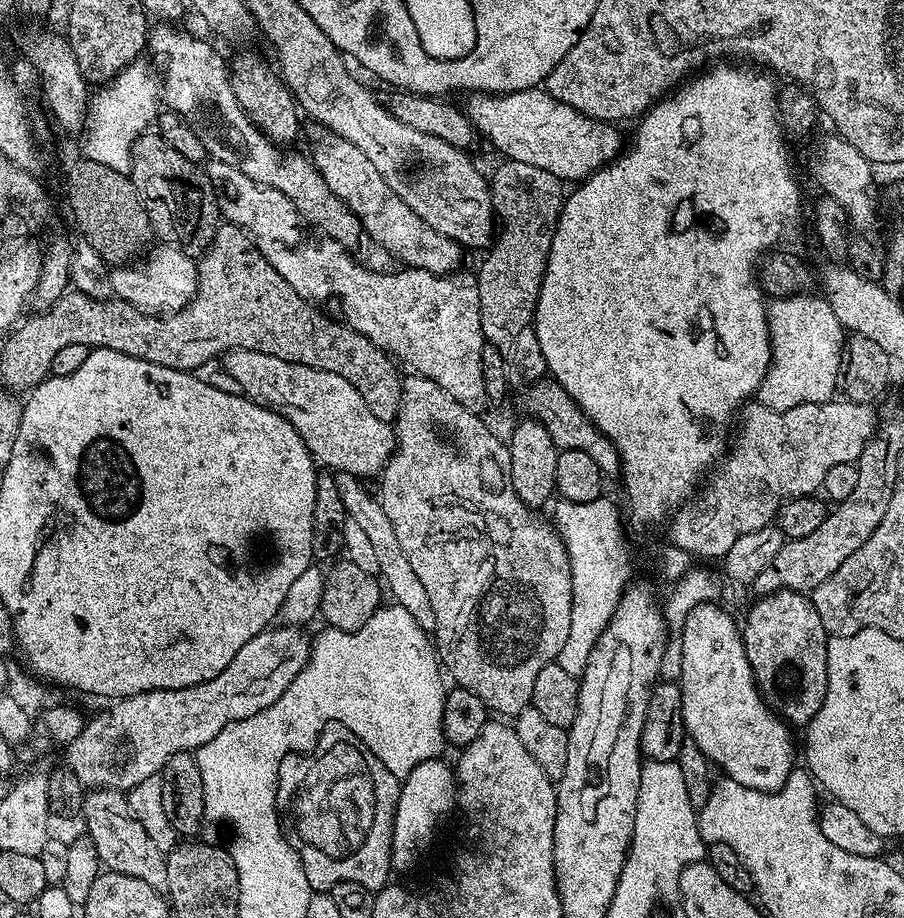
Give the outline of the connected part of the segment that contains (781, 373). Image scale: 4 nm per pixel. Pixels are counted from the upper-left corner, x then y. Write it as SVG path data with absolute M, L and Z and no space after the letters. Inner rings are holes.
M812 295L782 296L767 305L768 332L772 336L772 366L756 391L755 399L770 410L790 410L805 400L823 402L837 395L846 347L846 329L838 322L834 310L830 310L828 301L819 295Z

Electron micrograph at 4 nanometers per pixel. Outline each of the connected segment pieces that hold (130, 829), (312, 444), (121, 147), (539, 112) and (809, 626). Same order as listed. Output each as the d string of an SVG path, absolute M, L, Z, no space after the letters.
M97 788L84 797L82 821L87 839L91 840L94 850L98 850L101 865L109 872L130 874L130 878L140 878L146 886L159 890L166 889L166 856L154 846L150 834L142 830L142 822L132 816L128 809L128 797L123 792L109 788Z
M235 348L224 353L222 363L243 395L287 418L294 430L298 430L309 454L325 469L349 472L361 478L375 477L383 472L396 451L393 425L374 418L370 406L366 406L366 398L362 398L346 378L338 378L338 374L314 366L286 362L274 358L274 354L262 354L258 350Z
M138 59L105 84L108 85L97 96L95 93L88 105L88 137L84 140L83 155L94 162L102 162L102 166L110 166L110 170L128 174L132 170L132 144L153 127L158 116L158 76L151 63Z
M537 86L534 88L527 88L521 92L501 92L499 94L472 94L467 97L468 105L463 105L462 111L468 120L477 130L477 133L481 137L488 136L488 140L501 152L501 157L513 160L514 162L526 162L529 166L539 166L541 170L550 170L550 174L554 174L559 180L565 182L583 182L592 175L593 172L597 172L598 169L604 167L606 164L611 164L622 151L622 143L620 144L620 132L615 123L606 120L595 120L590 118L586 114L582 114L578 110L574 110L574 106L566 106L562 102L558 102L554 99L547 90L543 87Z
M781 590L769 596L759 597L757 604L742 620L742 635L746 658L753 670L760 694L769 705L789 725L806 726L822 710L822 702L826 698L826 650L828 649L829 632L824 628L822 618L818 618L818 610L812 605L811 599L803 592Z

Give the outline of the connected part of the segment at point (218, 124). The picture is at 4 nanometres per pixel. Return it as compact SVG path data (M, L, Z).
M160 22L148 33L148 43L146 45L147 55L151 63L158 69L162 77L162 100L166 103L167 111L176 112L183 120L191 126L194 134L202 138L202 146L205 153L213 160L221 160L246 174L246 178L254 178L254 182L270 186L274 190L282 190L290 202L298 210L301 220L305 225L321 228L323 235L329 240L337 240L343 248L355 249L355 244L362 240L362 225L358 217L353 214L341 200L332 193L330 186L322 178L322 174L312 165L311 159L307 155L295 156L288 152L283 156L280 153L281 145L268 139L261 132L260 127L242 110L238 98L232 89L232 78L229 65L223 60L210 45L204 40L199 40L196 36L191 36L188 32L179 32L176 26L168 22Z

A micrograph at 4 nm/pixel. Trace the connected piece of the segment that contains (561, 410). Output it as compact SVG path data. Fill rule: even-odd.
M551 378L540 380L536 384L530 385L523 396L524 408L528 411L525 413L531 419L539 420L541 424L546 426L546 430L552 441L556 443L557 449L586 450L586 454L590 454L590 458L594 458L594 462L598 462L605 477L612 478L615 472L617 475L621 471L622 465L616 447L589 422L584 411L572 401L570 394L566 394L566 390L562 390L562 386L557 384L555 380Z

